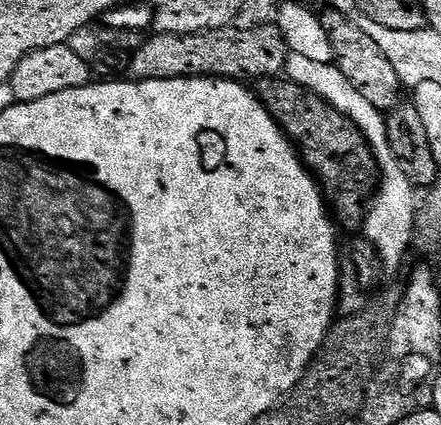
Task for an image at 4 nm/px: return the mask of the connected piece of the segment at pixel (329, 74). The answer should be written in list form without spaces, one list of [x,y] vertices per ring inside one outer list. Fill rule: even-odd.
[[[289,53],[284,65],[284,74],[289,82],[314,92],[319,98],[329,102],[338,112],[345,114],[360,129],[362,136],[367,140],[372,155],[376,157],[378,185],[364,215],[362,234],[372,243],[372,247],[376,250],[376,257],[379,258],[381,267],[385,271],[398,269],[403,264],[408,250],[410,254],[413,249],[412,233],[416,223],[418,190],[417,187],[412,185],[411,180],[406,176],[406,172],[402,172],[400,162],[394,156],[394,148],[390,148],[388,119],[385,111],[374,108],[374,104],[369,104],[355,90],[354,84],[350,84],[350,80],[346,80],[346,76],[342,76],[342,72],[335,64],[322,64]]]

